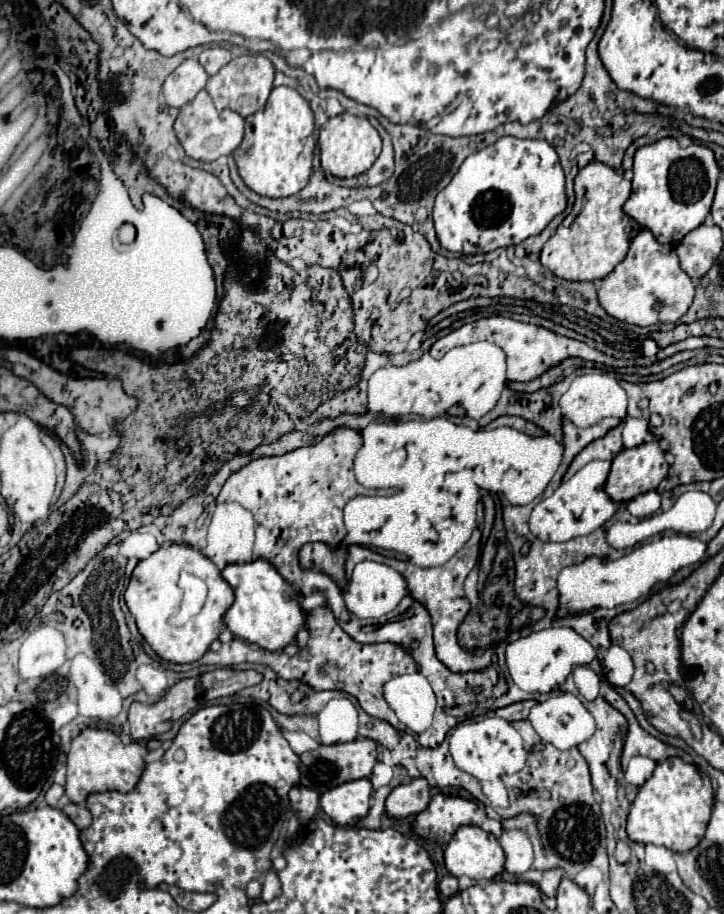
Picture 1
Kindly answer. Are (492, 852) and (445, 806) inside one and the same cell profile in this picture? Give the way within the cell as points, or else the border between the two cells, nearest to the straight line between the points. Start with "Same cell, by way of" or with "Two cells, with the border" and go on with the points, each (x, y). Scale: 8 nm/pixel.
Two cells, with the border (446, 844), (448, 844), (452, 835), (458, 830), (458, 827), (461, 826), (480, 827), (480, 829), (491, 833), (499, 840)

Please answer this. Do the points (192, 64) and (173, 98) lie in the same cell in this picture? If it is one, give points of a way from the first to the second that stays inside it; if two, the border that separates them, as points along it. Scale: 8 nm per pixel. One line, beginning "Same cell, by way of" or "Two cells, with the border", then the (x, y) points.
Same cell, by way of (186, 83)

